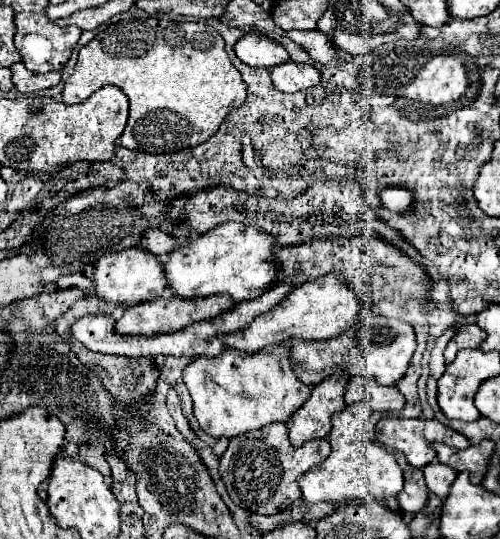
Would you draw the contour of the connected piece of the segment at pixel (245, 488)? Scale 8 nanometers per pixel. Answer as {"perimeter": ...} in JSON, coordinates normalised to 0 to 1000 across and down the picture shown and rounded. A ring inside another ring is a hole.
{"perimeter":[[[542,787],[526,798],[510,798],[486,809],[474,809],[458,820],[454,839],[442,850],[438,879],[454,905],[458,924],[470,939],[502,954],[554,954],[602,928],[602,909],[594,902],[594,887],[642,861],[658,846],[654,816],[622,816],[602,831],[586,831],[574,809],[570,787]]]}

